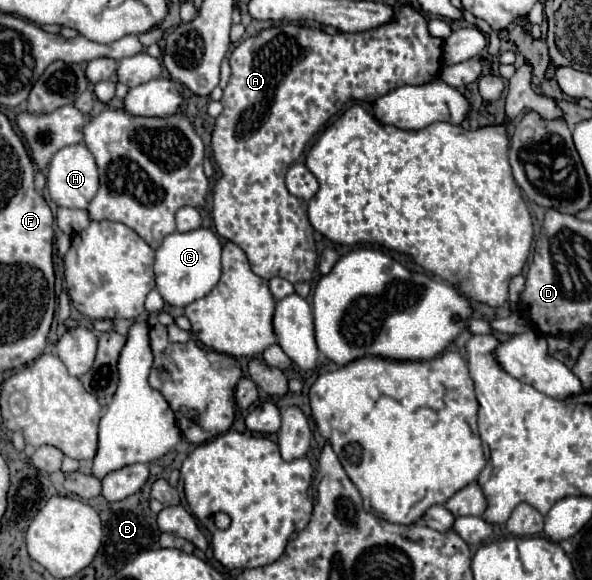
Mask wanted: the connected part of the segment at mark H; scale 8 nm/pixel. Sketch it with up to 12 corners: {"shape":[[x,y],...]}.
{"shape":[[85,144],[51,158],[47,190],[57,206],[85,210],[99,186]]}

